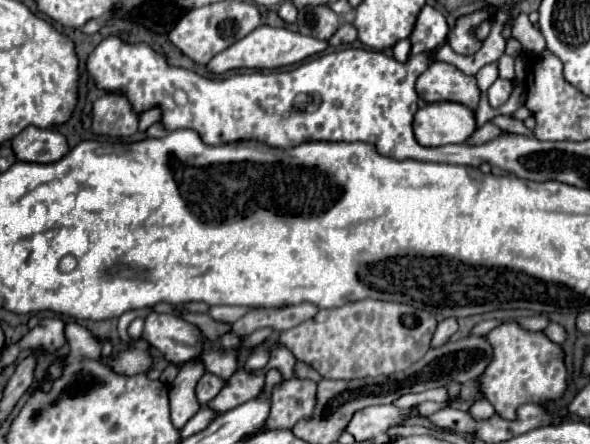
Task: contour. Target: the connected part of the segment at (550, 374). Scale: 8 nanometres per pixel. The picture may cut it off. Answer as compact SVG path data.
M515 322L503 324L487 334L487 340L493 346L493 360L481 376L483 396L495 406L497 414L513 420L515 410L521 404L537 402L543 404L547 400L559 398L565 388L565 364L563 350L559 344L551 342L543 332L525 332Z

